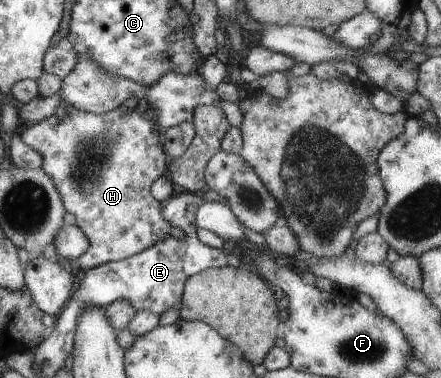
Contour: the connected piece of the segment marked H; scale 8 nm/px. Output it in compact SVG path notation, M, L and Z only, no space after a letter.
M63 101L61 106L64 107L64 116L61 121L58 121L57 117L52 113L50 117L45 117L34 124L23 124L18 134L20 136L20 141L22 141L24 145L27 145L30 149L34 149L34 151L38 151L38 153L42 155L40 169L50 176L58 195L60 195L63 208L68 213L74 215L75 225L84 233L84 237L88 239L88 249L86 249L80 257L77 257L78 259L76 259L76 261L78 261L78 267L74 270L78 269L80 272L87 272L88 269L96 267L104 262L118 261L125 257L130 257L150 247L150 245L154 245L156 241L164 239L164 237L168 236L170 233L173 233L172 227L167 221L164 221L164 217L162 217L162 213L160 213L162 204L157 199L154 199L152 193L150 193L150 186L156 181L156 178L166 174L168 171L165 160L166 154L163 152L163 147L160 146L160 141L158 139L158 128L156 126L156 121L154 121L154 111L147 105L144 111L138 111L136 110L137 107L134 107L130 110L131 112L122 113L121 107L118 105L118 107L112 109L112 111L96 114L80 109L71 109L69 112L66 112L66 104Z

